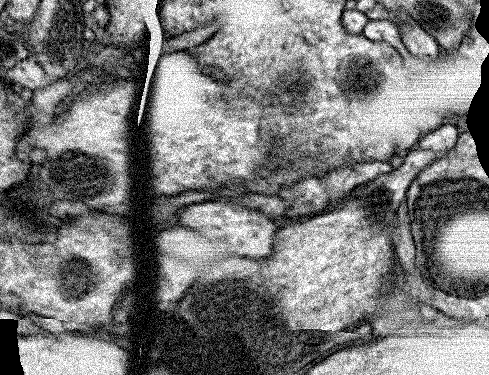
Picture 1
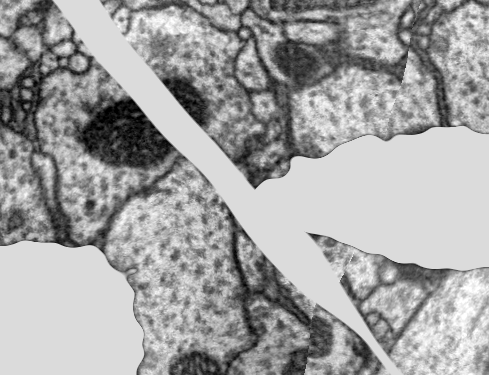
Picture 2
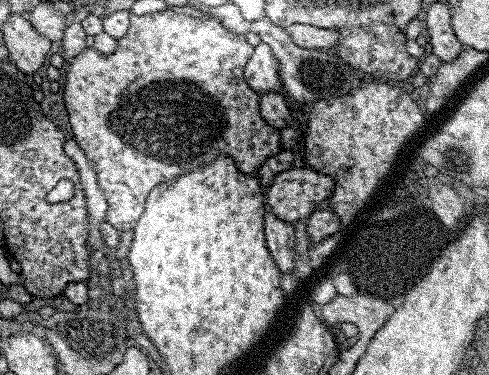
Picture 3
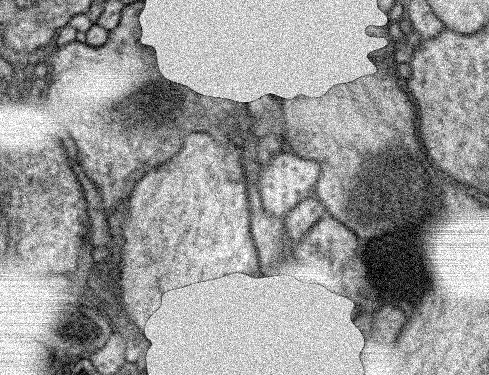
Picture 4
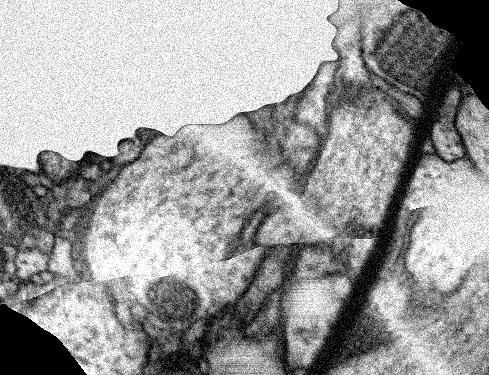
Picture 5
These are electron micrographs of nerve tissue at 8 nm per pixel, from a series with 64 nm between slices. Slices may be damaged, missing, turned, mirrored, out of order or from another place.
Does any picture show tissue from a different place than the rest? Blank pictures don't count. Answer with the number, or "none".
none

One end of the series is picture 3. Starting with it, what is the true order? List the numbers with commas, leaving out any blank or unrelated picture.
3, 2, 4, 1, 5

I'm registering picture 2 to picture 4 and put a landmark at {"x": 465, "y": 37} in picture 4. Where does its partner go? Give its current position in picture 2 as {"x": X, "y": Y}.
{"x": 487, "y": 6}

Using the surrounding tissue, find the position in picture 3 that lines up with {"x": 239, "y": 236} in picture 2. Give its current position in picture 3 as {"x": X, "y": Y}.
{"x": 269, "y": 223}

